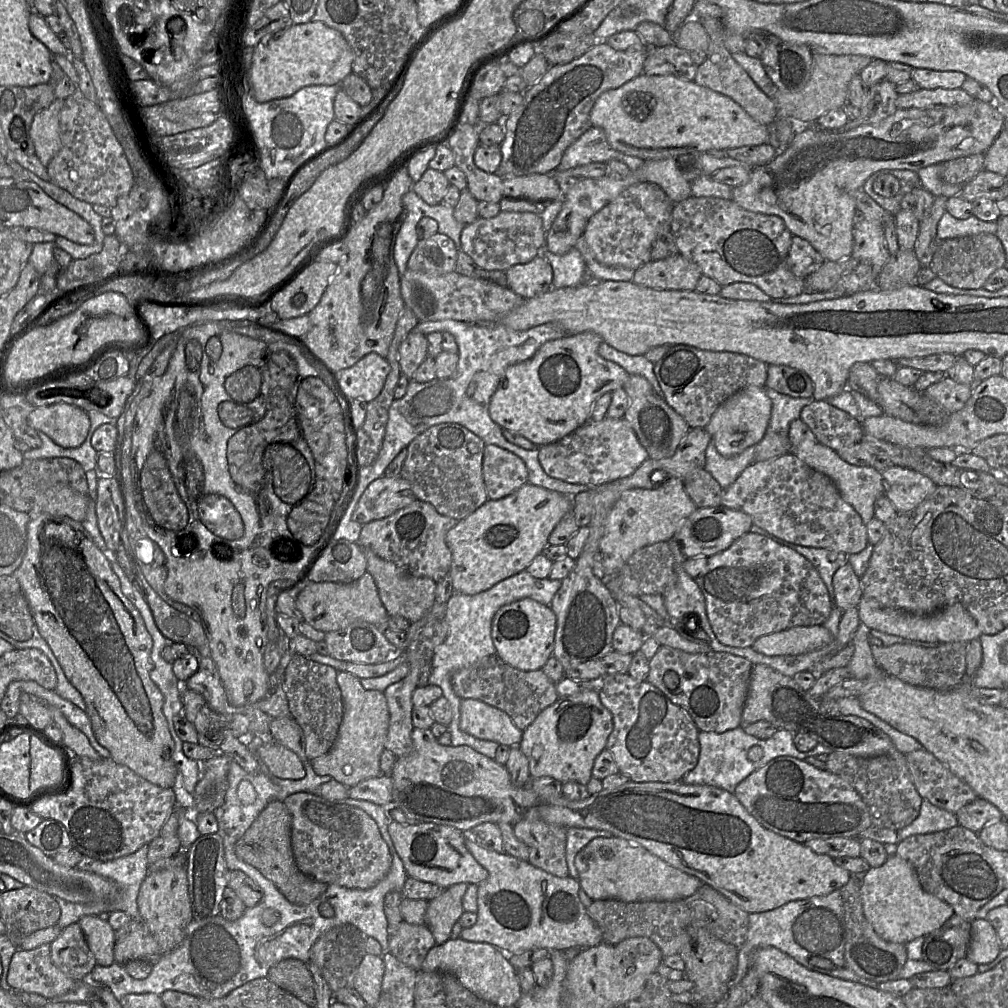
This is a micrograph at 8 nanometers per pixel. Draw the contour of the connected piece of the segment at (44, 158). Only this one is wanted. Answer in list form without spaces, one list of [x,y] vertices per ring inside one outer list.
[[[56,98],[48,108],[34,116],[31,125],[30,136],[34,143],[35,155],[45,167],[61,149],[59,115],[64,101]]]

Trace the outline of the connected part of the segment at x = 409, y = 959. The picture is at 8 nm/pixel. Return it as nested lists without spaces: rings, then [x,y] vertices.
[[[402,921],[395,933],[391,933],[389,951],[384,952],[383,955],[391,952],[403,964],[420,971],[428,952],[435,945],[437,945],[435,938],[426,924],[413,925]]]

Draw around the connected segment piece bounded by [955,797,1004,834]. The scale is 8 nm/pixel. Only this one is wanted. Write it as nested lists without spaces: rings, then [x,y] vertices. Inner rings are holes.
[[[979,797],[959,809],[955,815],[960,826],[977,834],[987,824],[1004,819],[996,806]]]

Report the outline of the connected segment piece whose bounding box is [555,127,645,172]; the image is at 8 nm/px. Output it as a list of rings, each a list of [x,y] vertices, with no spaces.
[[[591,127],[564,152],[555,171],[566,171],[590,163],[608,163],[618,160],[626,164],[630,171],[636,171],[645,163],[644,160],[623,154],[609,145],[603,129]]]

